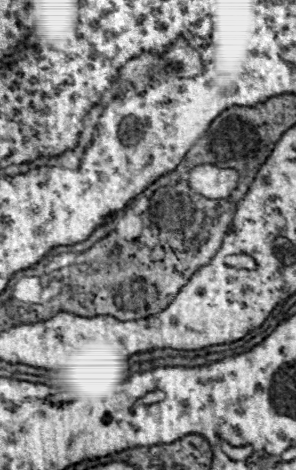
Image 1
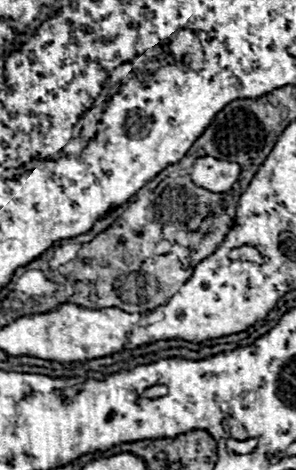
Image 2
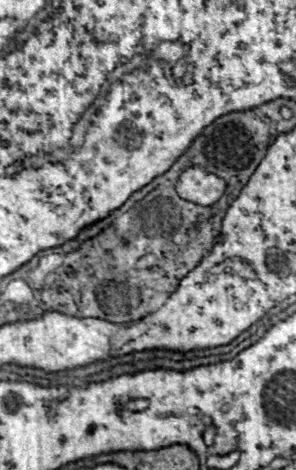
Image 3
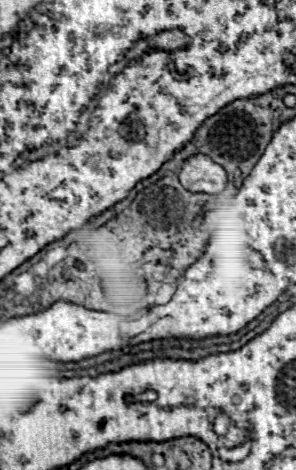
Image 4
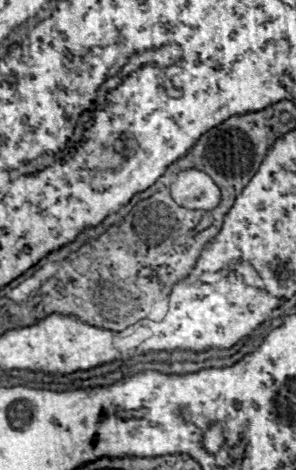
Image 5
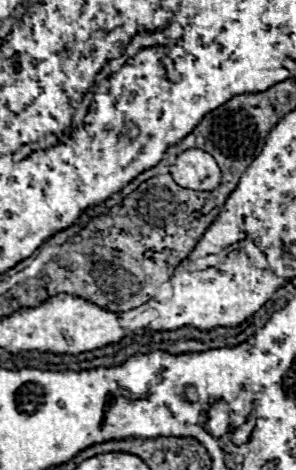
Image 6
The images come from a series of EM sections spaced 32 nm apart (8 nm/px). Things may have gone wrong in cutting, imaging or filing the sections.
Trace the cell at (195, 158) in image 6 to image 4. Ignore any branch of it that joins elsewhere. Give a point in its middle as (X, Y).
(199, 174)

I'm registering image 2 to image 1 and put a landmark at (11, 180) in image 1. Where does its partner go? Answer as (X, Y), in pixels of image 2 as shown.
(6, 186)

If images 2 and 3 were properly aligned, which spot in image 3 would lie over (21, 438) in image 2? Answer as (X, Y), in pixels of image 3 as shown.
(4, 448)

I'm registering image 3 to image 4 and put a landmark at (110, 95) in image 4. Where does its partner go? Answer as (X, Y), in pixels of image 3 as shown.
(106, 102)

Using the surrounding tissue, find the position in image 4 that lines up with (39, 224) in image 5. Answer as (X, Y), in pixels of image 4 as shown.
(44, 208)

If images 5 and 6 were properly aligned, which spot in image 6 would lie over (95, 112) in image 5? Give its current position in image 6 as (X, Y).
(99, 96)

